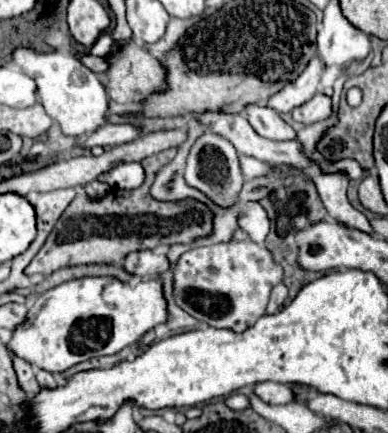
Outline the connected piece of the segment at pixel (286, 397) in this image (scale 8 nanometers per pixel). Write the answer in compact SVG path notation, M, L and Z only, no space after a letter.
M258 383L258 387L254 387L254 393L270 405L286 405L296 401L296 393L294 387L286 387L284 383Z

